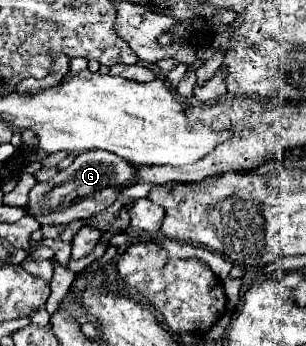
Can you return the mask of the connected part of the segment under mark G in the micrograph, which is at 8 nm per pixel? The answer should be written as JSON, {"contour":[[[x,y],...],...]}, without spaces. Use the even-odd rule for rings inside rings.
{"contour":[[[87,151],[77,155],[77,159],[65,171],[57,171],[57,175],[45,183],[37,183],[29,191],[29,201],[23,209],[27,215],[33,215],[39,225],[67,225],[75,219],[89,219],[107,209],[117,199],[121,187],[133,185],[133,177],[135,167],[129,161],[123,161],[121,157],[115,157],[115,153]],[[53,187],[63,189],[63,195],[57,203],[47,201],[47,193]]]}

